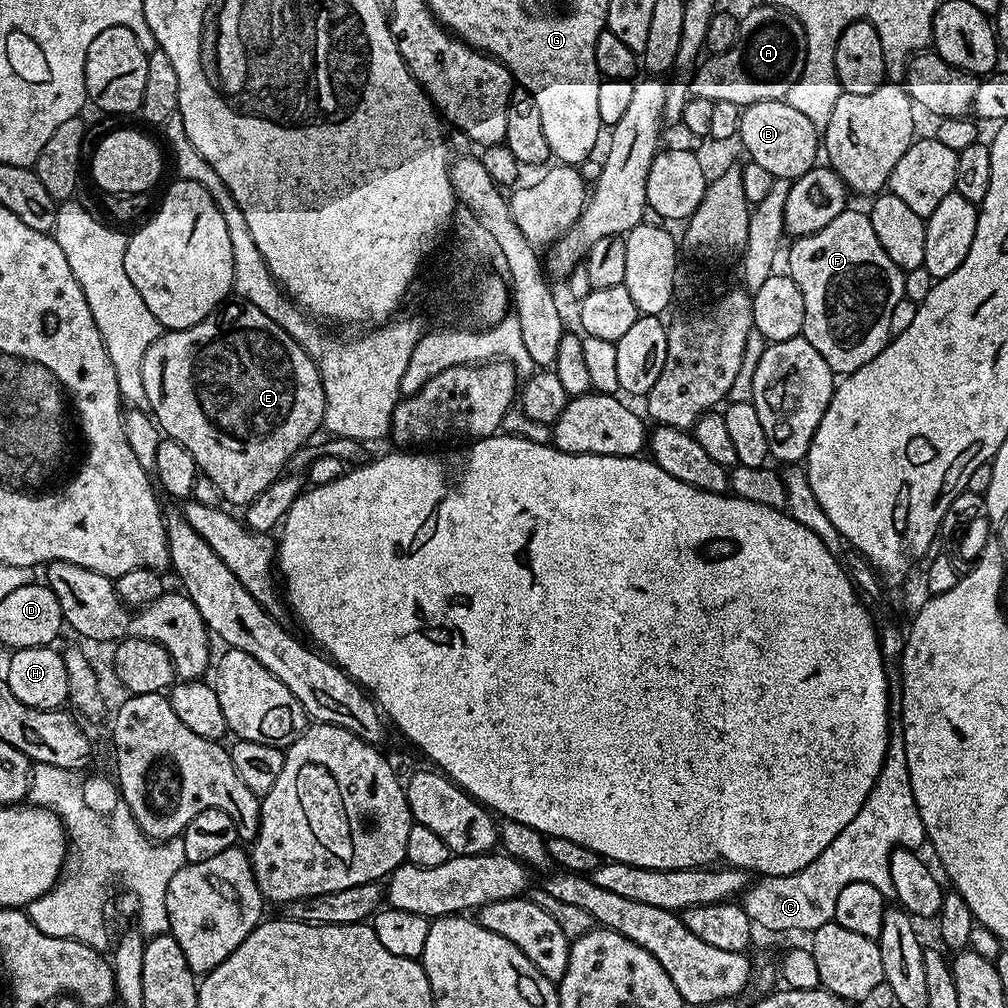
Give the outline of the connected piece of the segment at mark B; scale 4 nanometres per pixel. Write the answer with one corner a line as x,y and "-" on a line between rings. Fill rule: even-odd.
787,99
754,102
747,105
740,114
738,137
743,151
746,153
746,156
748,154
747,159
751,163
770,170
770,174
775,179
787,180
789,182
798,179
802,174
806,174
811,168
817,167
816,151
819,153
822,148
821,133
810,122
810,118
806,118
800,111
794,110
794,106
790,106

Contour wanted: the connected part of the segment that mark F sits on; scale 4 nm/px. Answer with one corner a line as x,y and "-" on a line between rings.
845,210
830,222
809,236
798,236
791,241
792,249
788,252
787,275
802,290
804,303
804,331
806,342
826,358
833,373
847,374
857,372
866,362
870,362
888,345
892,336
890,330
890,313
894,305
904,299
904,273
894,262
890,262
886,250
878,243
874,226
870,226
867,211
852,212

